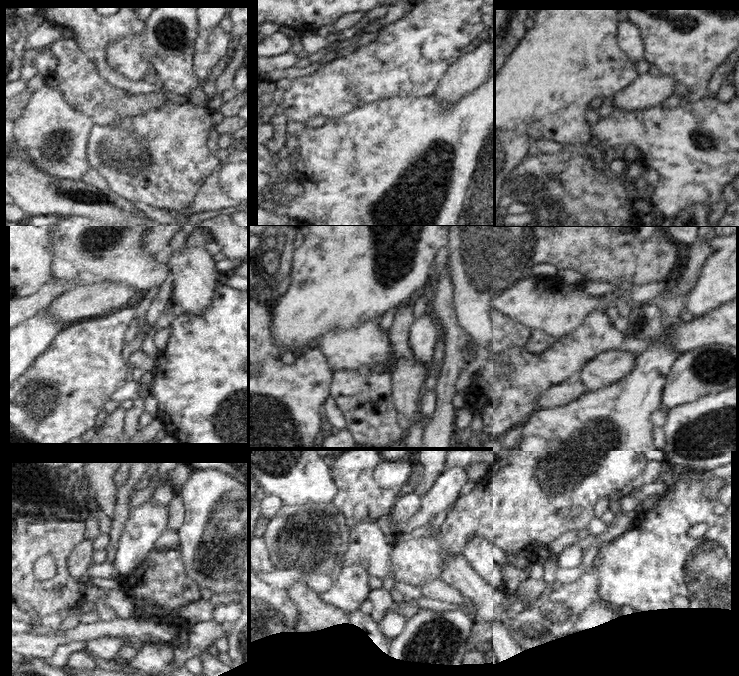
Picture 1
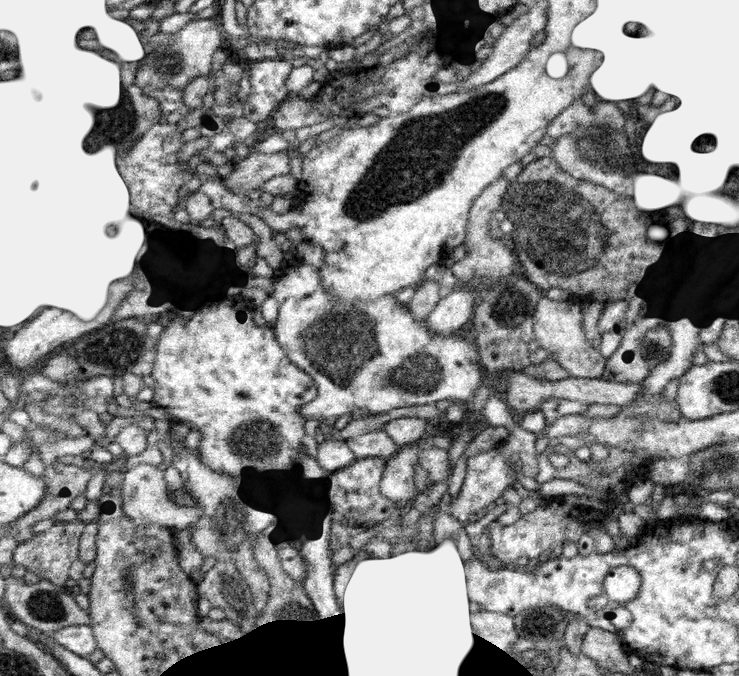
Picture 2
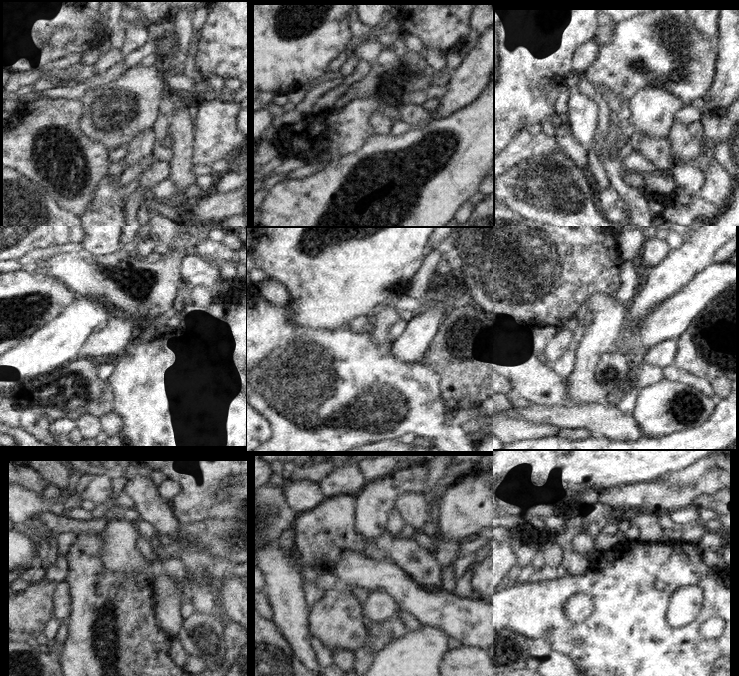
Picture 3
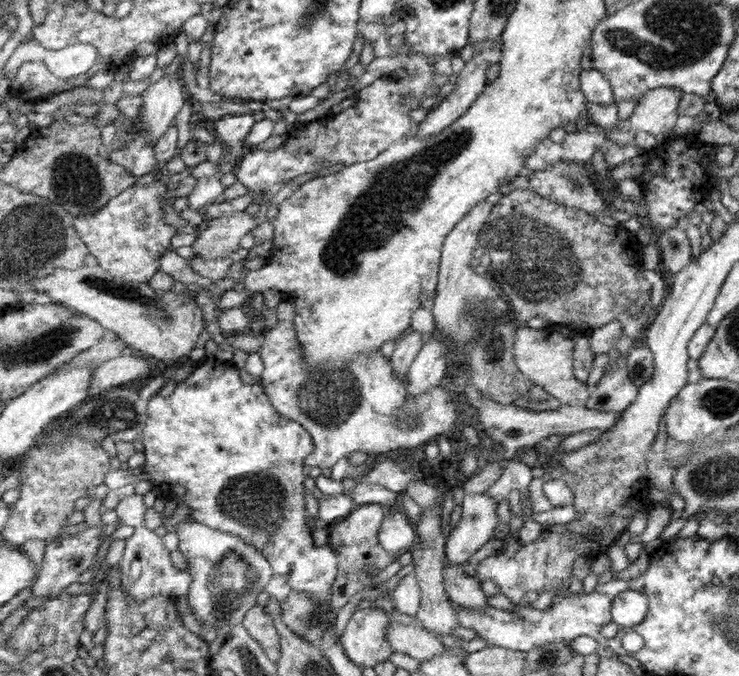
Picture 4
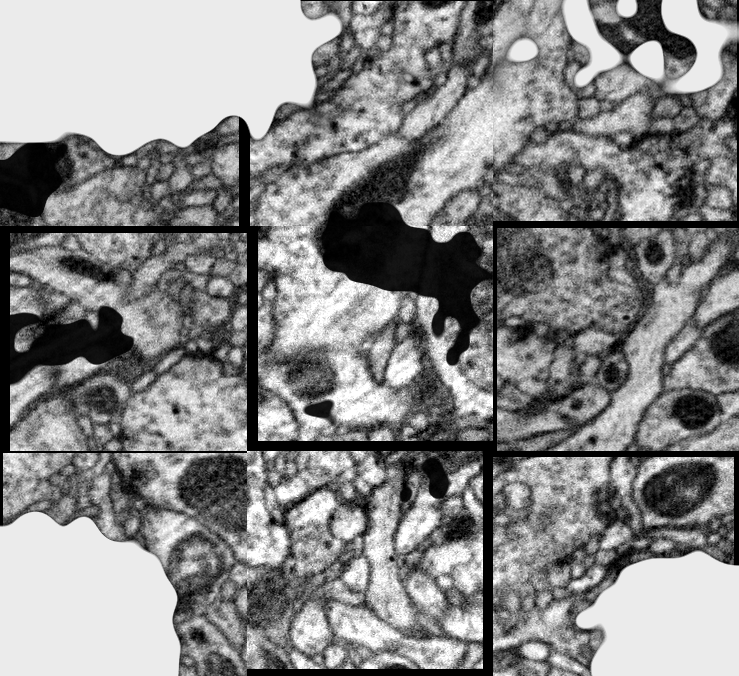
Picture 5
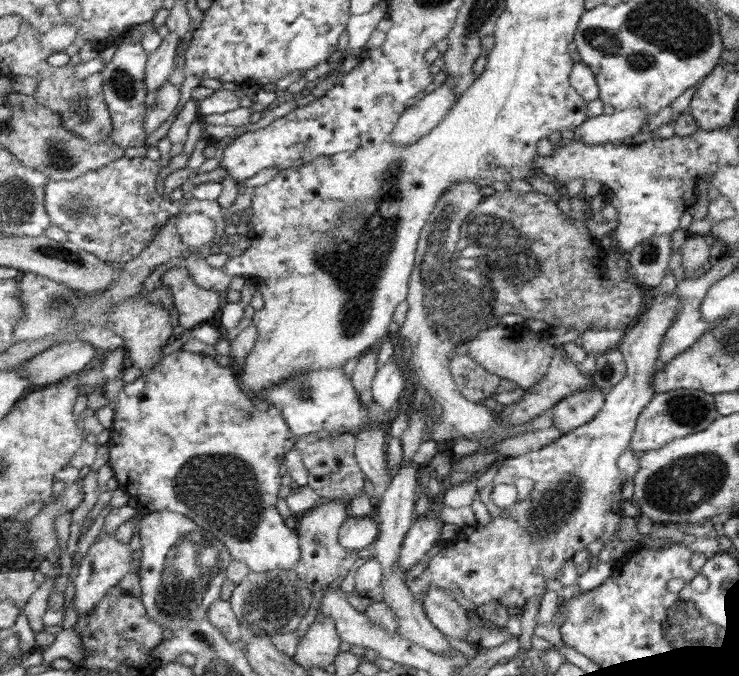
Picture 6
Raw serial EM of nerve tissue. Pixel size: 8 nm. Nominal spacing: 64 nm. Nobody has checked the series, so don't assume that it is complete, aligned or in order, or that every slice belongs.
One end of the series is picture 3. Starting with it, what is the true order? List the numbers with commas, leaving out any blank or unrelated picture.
3, 2, 4, 5, 6, 1

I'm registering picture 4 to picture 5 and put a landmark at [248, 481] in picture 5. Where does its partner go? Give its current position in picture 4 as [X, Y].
[293, 502]

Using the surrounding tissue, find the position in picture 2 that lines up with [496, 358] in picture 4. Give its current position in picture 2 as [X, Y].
[511, 323]

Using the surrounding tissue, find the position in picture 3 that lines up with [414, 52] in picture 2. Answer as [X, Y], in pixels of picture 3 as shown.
[367, 92]

